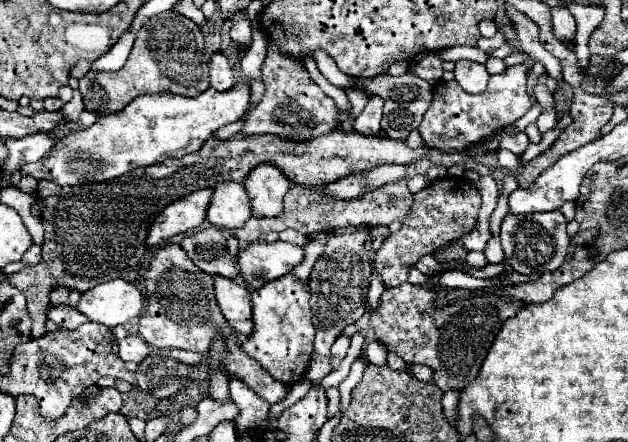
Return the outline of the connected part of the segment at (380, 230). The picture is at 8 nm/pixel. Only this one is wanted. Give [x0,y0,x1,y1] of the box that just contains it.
[370,225,390,251]

